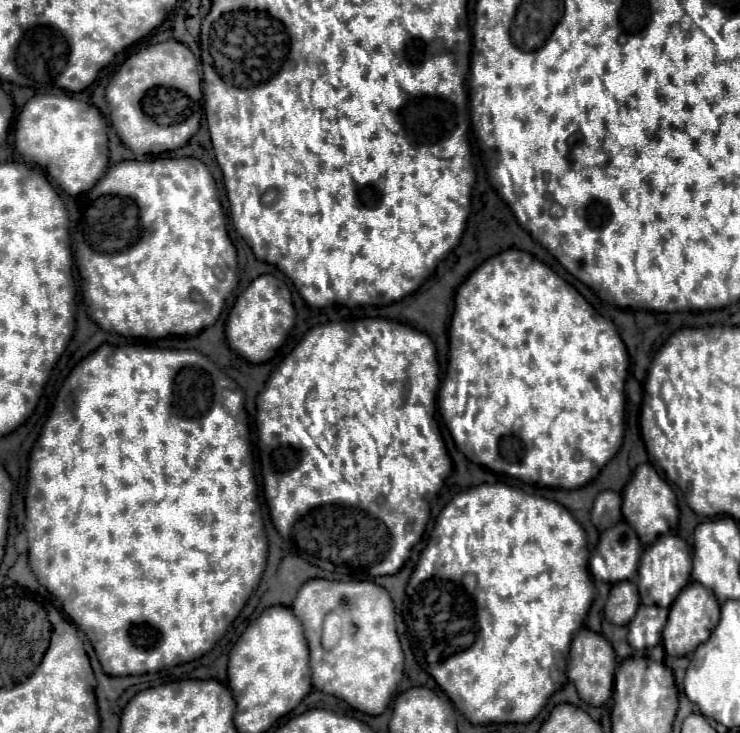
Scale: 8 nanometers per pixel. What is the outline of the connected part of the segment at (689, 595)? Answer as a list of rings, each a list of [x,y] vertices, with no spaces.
[[[689,583],[677,597],[677,601],[669,609],[669,619],[663,629],[663,647],[667,655],[681,657],[687,653],[693,653],[697,645],[709,639],[713,627],[719,621],[719,603],[713,597],[711,589],[705,589],[703,585]]]

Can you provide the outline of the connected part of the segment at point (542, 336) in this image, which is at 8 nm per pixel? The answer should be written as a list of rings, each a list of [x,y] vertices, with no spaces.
[[[507,249],[481,263],[461,284],[455,295],[455,311],[449,327],[449,363],[438,393],[439,413],[449,428],[459,449],[467,458],[487,469],[511,475],[527,483],[541,487],[579,489],[593,480],[605,463],[619,451],[625,431],[625,383],[629,375],[629,356],[614,325],[595,313],[595,309],[581,297],[581,293],[563,281],[553,269],[535,259],[531,253],[519,249]]]

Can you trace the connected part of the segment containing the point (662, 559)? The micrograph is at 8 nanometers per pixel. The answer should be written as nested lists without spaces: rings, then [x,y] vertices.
[[[667,533],[665,537],[659,537],[653,545],[649,545],[641,557],[639,565],[639,593],[645,605],[659,605],[659,607],[669,607],[677,593],[689,583],[691,575],[691,553],[689,545],[685,543],[683,537]]]

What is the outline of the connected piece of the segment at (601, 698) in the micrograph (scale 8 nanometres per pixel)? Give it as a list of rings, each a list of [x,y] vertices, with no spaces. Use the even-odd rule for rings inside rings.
[[[583,627],[571,643],[571,655],[567,663],[567,677],[573,681],[579,697],[587,705],[593,707],[603,705],[613,693],[613,671],[615,671],[615,651],[611,643],[603,635]]]

